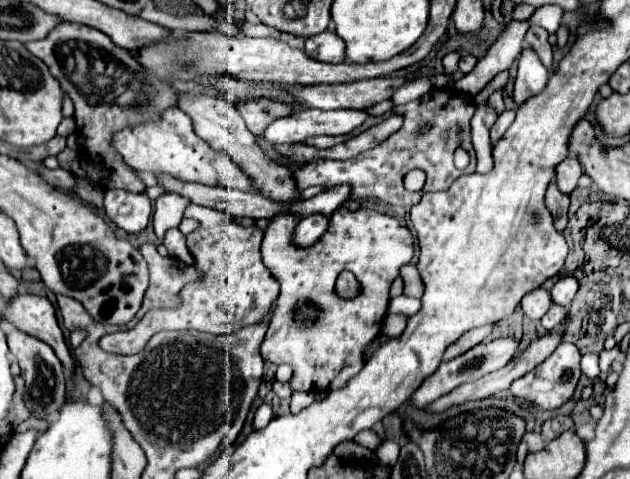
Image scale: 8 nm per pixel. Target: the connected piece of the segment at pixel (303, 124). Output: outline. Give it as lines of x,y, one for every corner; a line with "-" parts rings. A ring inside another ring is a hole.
306,109
290,117
272,121
266,127
264,139
268,143
300,143
312,135
348,135
366,121
368,113
362,109
338,109
338,111
320,111

